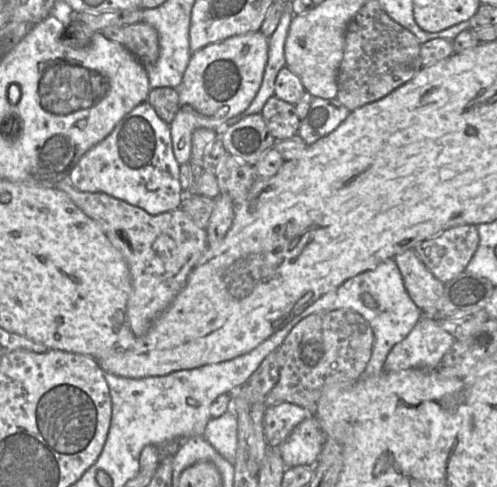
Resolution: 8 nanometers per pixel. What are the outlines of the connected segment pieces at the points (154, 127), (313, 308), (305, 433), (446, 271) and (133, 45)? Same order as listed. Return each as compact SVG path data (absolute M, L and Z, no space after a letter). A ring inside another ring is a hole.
M148 101L137 105L126 114L113 131L87 151L73 167L71 184L83 192L103 192L144 209L151 215L181 208L185 193L180 184L180 164L172 146L170 125L164 122Z
M388 259L379 264L376 269L362 272L341 284L294 317L277 334L286 334L304 318L322 312L339 309L350 309L363 316L372 328L374 343L371 357L361 378L373 377L384 371L387 355L394 345L401 342L424 315L408 295L400 270L394 259Z
M309 415L277 447L285 469L299 465L314 466L321 452L324 439L325 436L319 422L313 415Z
M475 225L449 228L415 246L426 268L443 284L464 272L479 244Z
M138 22L131 25L107 27L102 34L130 51L143 65L152 66L159 57L159 37L150 24Z

